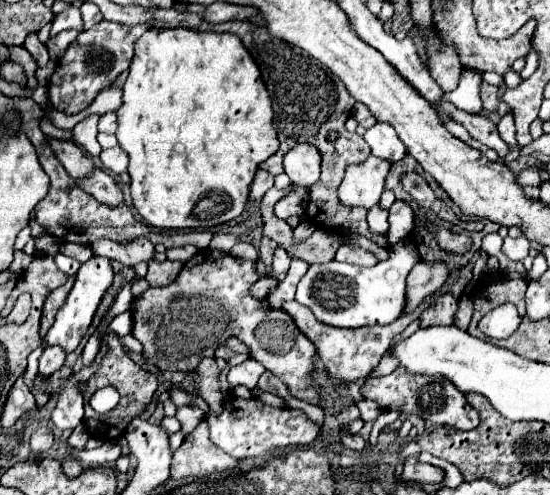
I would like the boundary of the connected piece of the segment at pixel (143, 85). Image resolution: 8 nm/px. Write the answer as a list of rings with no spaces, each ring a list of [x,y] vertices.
[[[150,28],[148,32],[144,32],[144,36],[136,42],[136,52],[134,52],[130,72],[124,84],[122,106],[118,108],[116,116],[118,116],[118,130],[116,130],[118,144],[130,158],[128,174],[130,174],[130,194],[132,194],[134,208],[144,218],[144,222],[158,228],[166,228],[166,230],[182,230],[182,228],[198,230],[198,228],[216,226],[216,224],[222,224],[240,216],[244,210],[244,204],[248,202],[250,182],[258,170],[258,164],[268,160],[278,150],[278,136],[272,126],[272,118],[274,118],[272,102],[262,82],[260,68],[256,60],[250,56],[250,52],[246,50],[246,46],[242,44],[242,40],[238,40],[238,36],[228,34],[228,32],[224,34],[196,32],[188,28]]]

